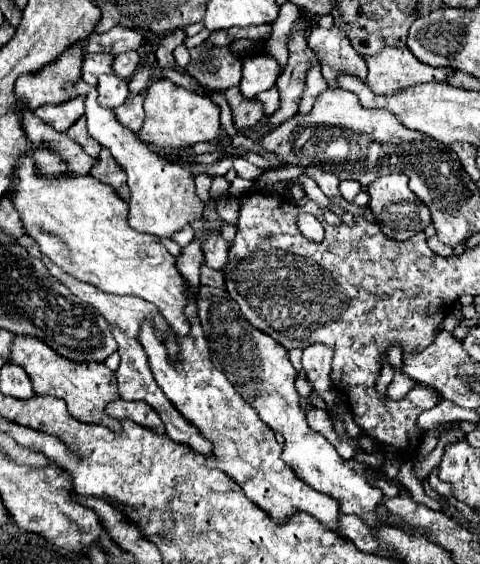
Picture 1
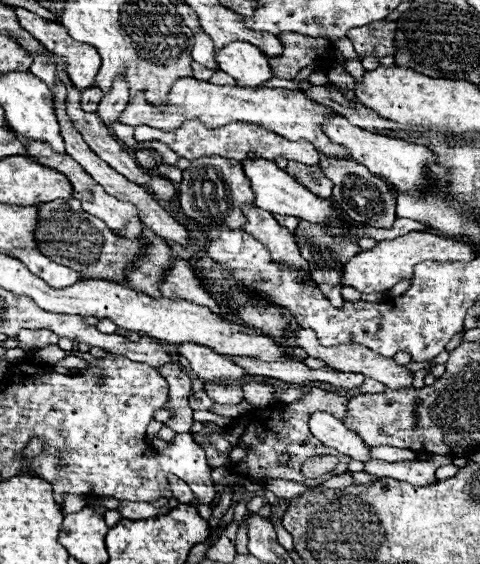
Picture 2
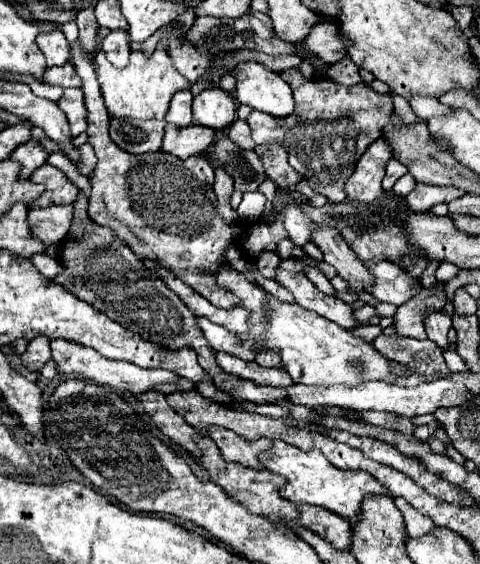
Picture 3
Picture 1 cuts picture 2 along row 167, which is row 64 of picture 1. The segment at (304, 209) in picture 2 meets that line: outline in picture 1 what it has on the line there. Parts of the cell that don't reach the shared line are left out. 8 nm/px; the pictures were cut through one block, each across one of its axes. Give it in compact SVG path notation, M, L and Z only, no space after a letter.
M264 54L248 56L244 58L244 66L242 66L240 92L244 98L254 98L256 94L272 88L278 76L280 76L280 68L272 56L268 58L264 58Z

